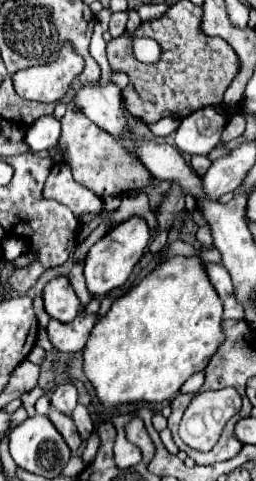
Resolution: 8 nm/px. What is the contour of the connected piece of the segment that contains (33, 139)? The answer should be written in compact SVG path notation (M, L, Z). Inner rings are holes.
M41 117L37 119L27 131L27 145L33 153L49 151L57 147L57 139L61 137L61 125L55 117Z

